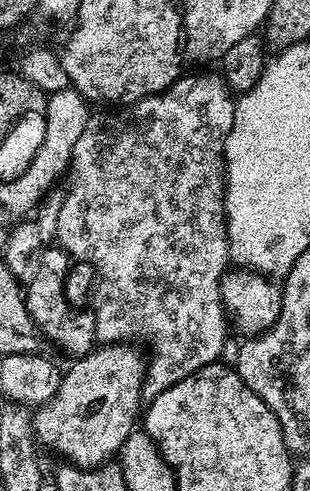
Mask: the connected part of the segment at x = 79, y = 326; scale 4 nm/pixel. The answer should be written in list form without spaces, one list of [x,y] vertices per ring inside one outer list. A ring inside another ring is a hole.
[[[44,247],[39,252],[38,273],[33,281],[26,285],[24,306],[27,307],[30,319],[36,324],[37,330],[47,340],[49,337],[50,340],[57,341],[64,349],[87,350],[88,340],[91,342],[94,337],[93,322],[87,312],[75,313],[71,303],[68,302],[68,293],[64,290],[64,280],[68,277],[68,265],[70,266],[67,251],[59,247],[51,248]]]

